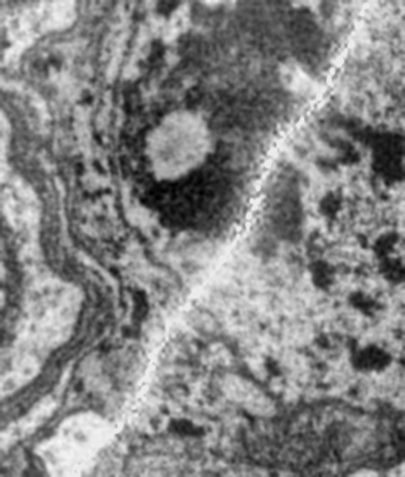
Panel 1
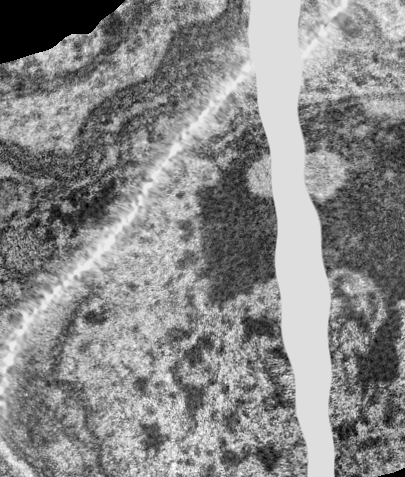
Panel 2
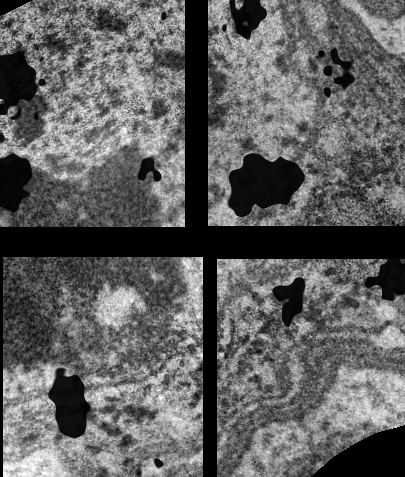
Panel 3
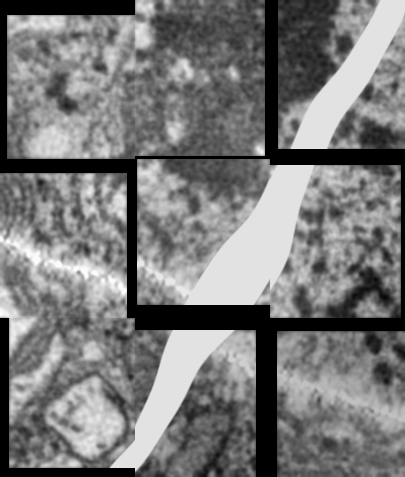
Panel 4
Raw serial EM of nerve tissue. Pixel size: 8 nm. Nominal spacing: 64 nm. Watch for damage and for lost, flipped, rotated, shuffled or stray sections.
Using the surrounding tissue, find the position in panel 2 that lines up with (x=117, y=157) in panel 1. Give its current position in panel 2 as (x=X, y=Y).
(x=246, y=125)

